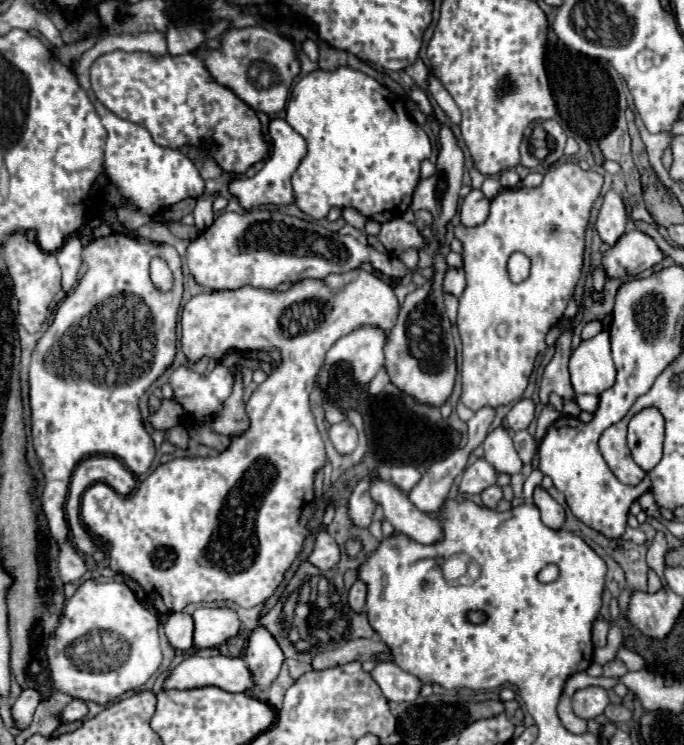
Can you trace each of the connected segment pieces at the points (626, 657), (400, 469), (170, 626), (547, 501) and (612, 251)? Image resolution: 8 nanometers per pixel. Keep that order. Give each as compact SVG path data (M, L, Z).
M622 647L622 649L618 651L618 657L626 663L628 671L640 671L640 669L644 669L644 659L642 659L638 653L634 653L634 651L626 649L626 647Z
M398 465L398 467L392 467L390 471L390 481L402 491L402 493L410 493L412 487L422 479L422 473L412 467L412 465Z
M184 611L170 613L166 623L164 623L164 633L166 633L170 645L174 649L180 649L180 651L188 651L188 649L194 647L192 631L194 631L192 615L184 613Z
M536 487L534 491L534 503L542 513L542 523L550 529L562 529L564 525L564 509L540 487Z
M632 229L602 253L602 269L608 279L624 279L658 265L662 259L664 255L654 239L638 229Z

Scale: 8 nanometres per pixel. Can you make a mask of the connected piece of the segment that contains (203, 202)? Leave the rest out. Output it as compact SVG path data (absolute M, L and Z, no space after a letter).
M212 193L212 195L202 195L198 201L196 201L196 207L194 207L194 225L204 231L206 227L212 225L214 221L214 211L212 211L212 201L218 197L218 193Z

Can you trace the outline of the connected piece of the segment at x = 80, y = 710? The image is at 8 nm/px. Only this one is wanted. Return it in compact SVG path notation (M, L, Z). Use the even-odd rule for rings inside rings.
M72 699L60 713L60 719L62 723L70 723L70 721L78 721L78 719L84 719L88 713L88 707L84 701L80 699Z

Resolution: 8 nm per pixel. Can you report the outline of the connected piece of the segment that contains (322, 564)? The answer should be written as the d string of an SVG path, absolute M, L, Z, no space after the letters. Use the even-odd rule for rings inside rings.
M320 529L320 531L316 533L314 551L312 551L312 555L310 555L312 565L316 565L316 567L320 567L322 571L326 571L326 569L334 567L334 565L338 563L338 559L340 559L340 547L336 545L336 541L334 541L324 529Z

